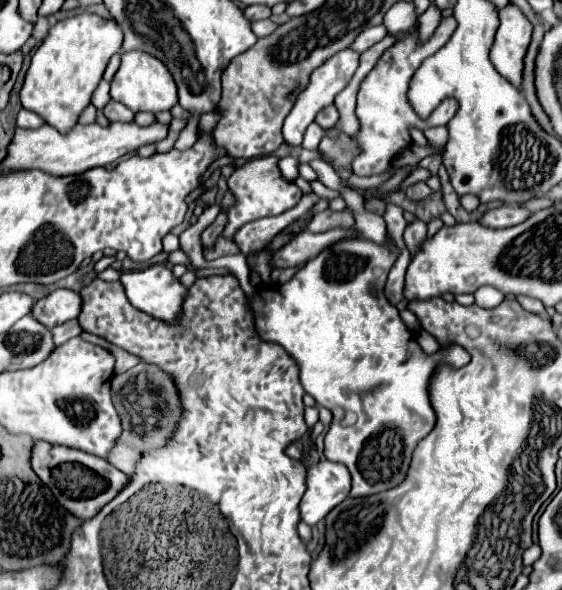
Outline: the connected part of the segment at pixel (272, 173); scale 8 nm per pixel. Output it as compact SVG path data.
M264 156L264 158L248 160L242 166L236 166L236 170L227 180L228 188L235 196L236 206L225 212L228 224L222 233L224 238L232 240L234 234L244 224L258 220L258 218L266 218L266 216L278 216L278 214L290 210L292 206L296 206L296 202L300 200L300 190L294 182L288 182L282 178L276 162L278 162L276 156Z

